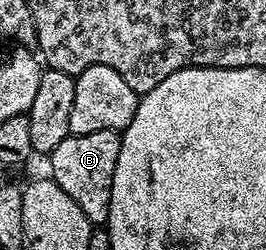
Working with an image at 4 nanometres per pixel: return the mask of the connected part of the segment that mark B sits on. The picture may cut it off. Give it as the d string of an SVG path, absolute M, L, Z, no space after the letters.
M114 129L105 131L93 131L89 135L68 135L49 155L51 161L50 180L56 181L85 211L85 215L91 220L92 226L106 226L109 215L109 199L113 187L113 171L117 167L117 155L119 154L120 134Z

